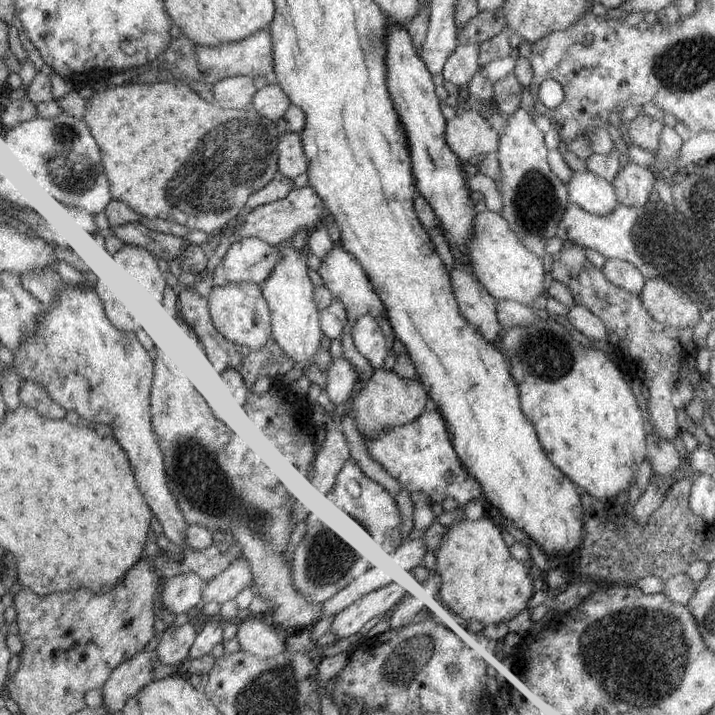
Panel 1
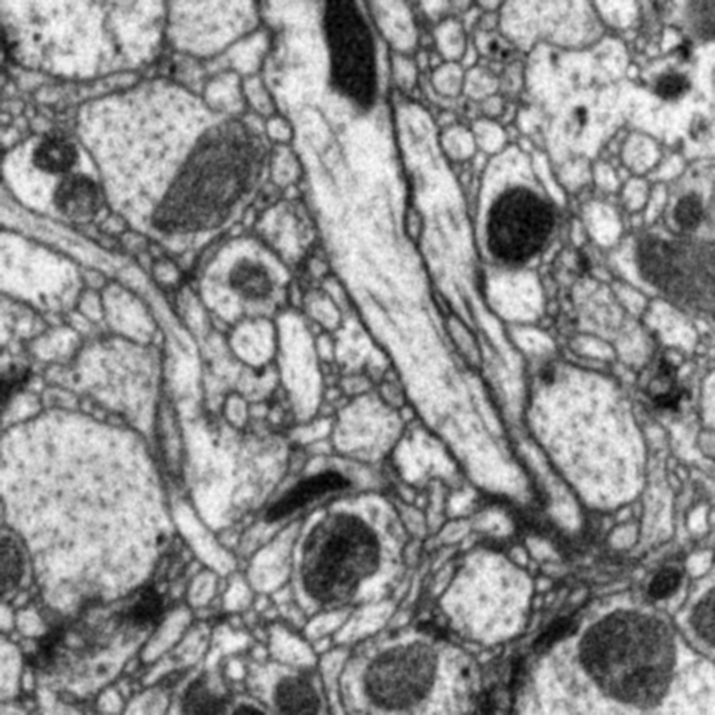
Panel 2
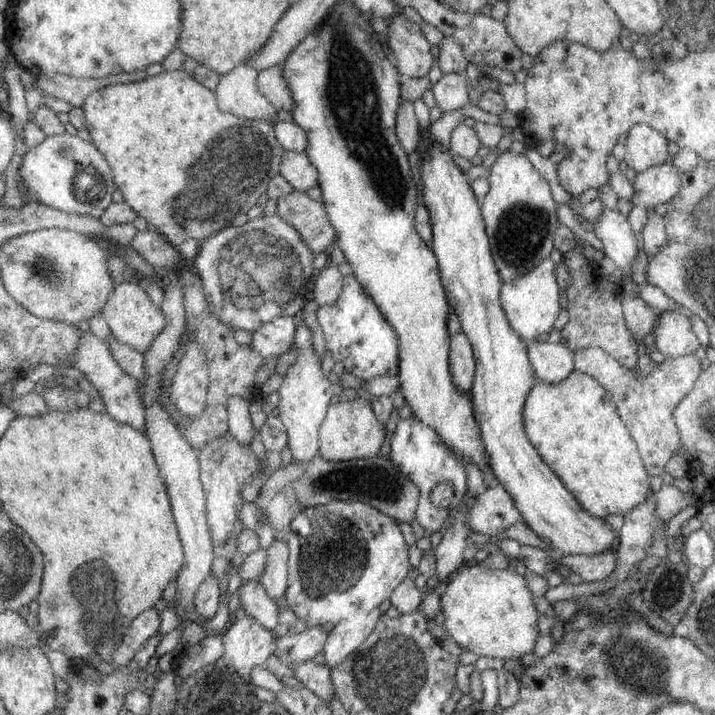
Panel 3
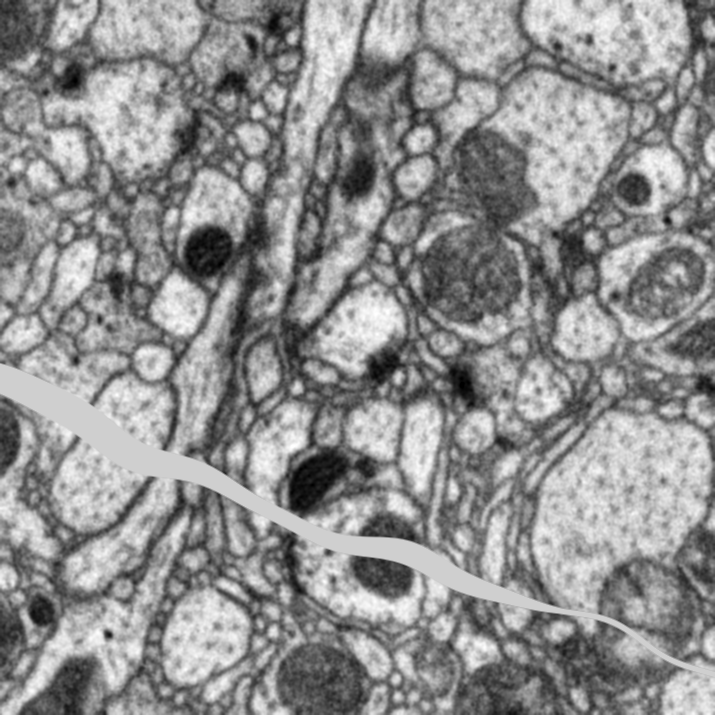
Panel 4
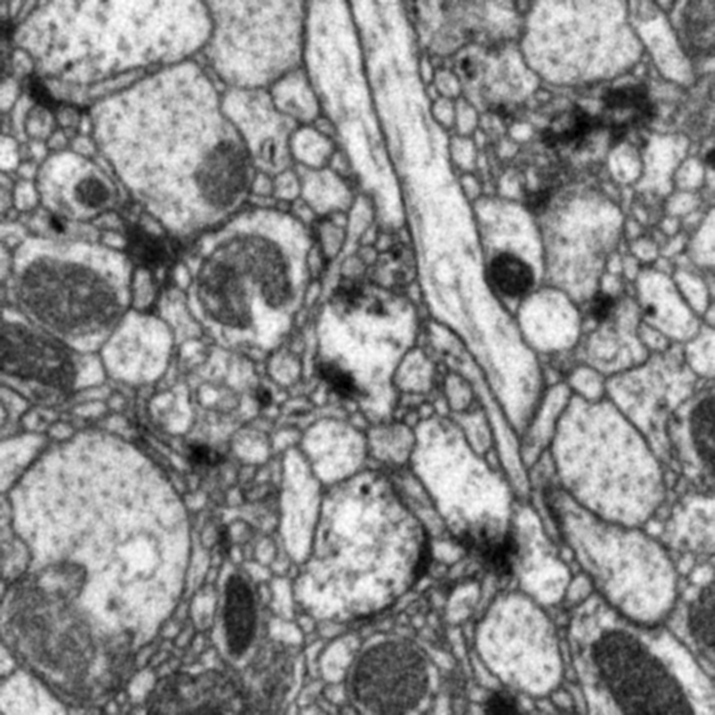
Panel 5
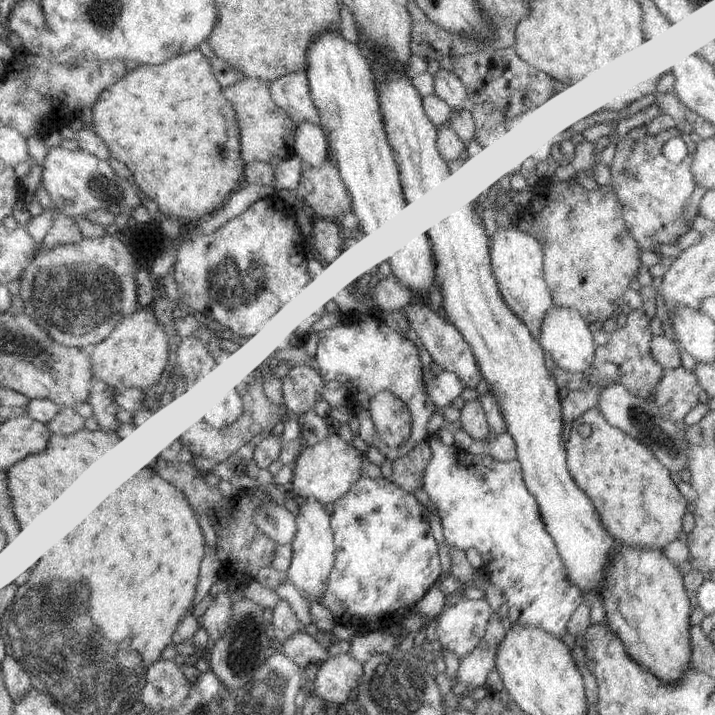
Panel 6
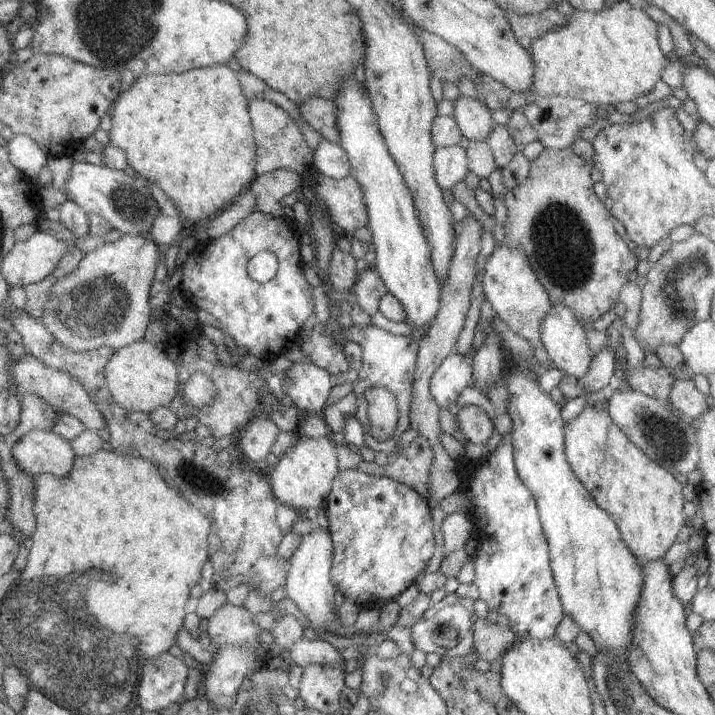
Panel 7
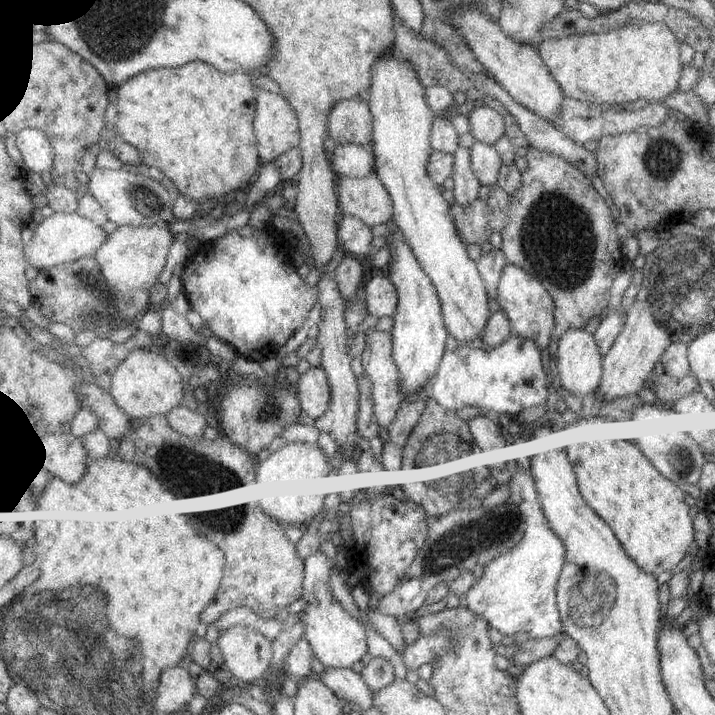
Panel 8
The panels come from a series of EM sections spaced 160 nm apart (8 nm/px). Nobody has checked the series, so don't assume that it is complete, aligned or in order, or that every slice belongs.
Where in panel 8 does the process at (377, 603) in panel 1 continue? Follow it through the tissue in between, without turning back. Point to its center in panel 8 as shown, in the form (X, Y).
(315, 708)

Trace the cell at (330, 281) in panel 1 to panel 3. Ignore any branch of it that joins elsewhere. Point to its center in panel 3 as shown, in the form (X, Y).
(356, 335)

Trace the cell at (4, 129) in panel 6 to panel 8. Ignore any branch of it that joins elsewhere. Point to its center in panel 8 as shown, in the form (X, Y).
(39, 154)

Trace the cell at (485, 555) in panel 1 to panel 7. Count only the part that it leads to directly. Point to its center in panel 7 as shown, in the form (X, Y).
(540, 676)

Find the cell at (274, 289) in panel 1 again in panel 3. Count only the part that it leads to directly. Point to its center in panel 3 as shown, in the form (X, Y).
(305, 393)

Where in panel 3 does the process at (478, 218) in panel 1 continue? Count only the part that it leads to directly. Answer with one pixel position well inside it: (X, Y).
(532, 302)

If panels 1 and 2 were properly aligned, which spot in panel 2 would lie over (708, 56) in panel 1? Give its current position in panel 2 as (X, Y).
(699, 72)

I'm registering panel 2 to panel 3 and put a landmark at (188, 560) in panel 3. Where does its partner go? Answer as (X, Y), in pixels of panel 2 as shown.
(183, 562)

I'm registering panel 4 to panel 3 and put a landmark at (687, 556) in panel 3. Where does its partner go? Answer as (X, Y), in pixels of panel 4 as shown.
(20, 570)

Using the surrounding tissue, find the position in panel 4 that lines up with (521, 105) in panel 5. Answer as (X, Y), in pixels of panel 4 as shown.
(196, 98)

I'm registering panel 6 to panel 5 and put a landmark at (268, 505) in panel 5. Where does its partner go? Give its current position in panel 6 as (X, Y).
(275, 514)

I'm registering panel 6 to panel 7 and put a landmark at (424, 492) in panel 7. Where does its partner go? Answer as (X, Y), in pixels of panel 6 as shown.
(434, 505)

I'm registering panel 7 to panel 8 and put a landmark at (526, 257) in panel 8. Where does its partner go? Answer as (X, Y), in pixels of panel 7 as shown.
(527, 264)

